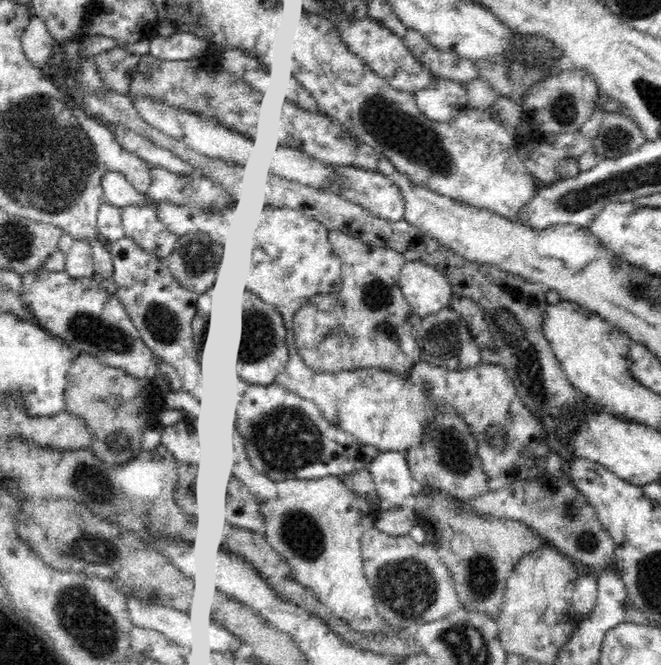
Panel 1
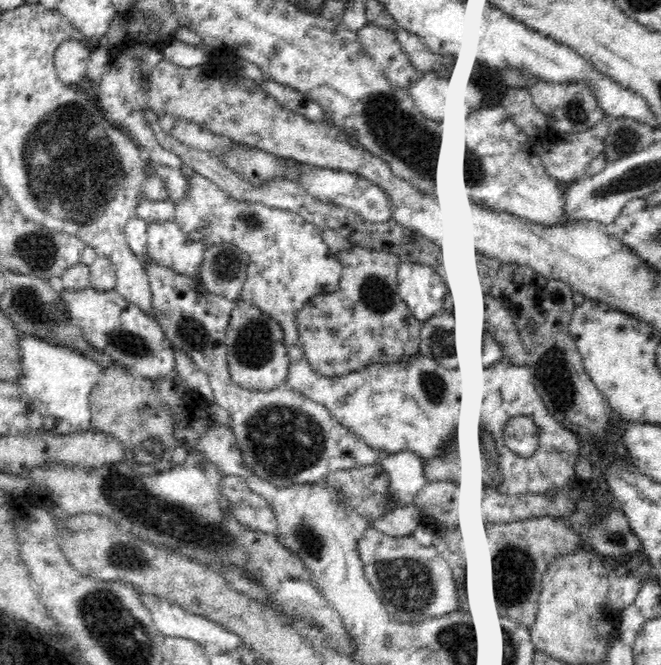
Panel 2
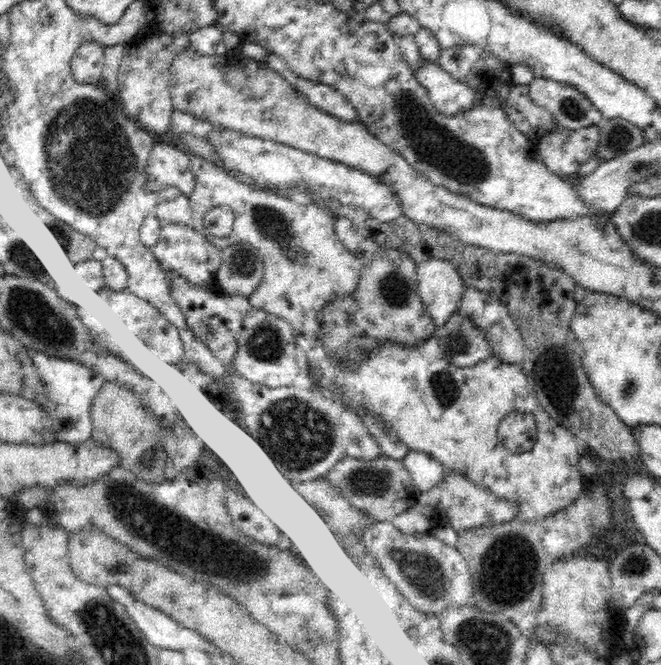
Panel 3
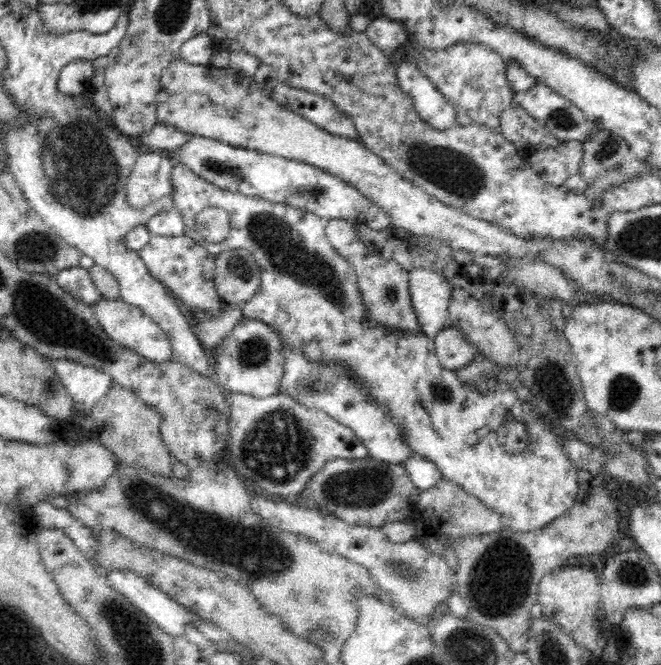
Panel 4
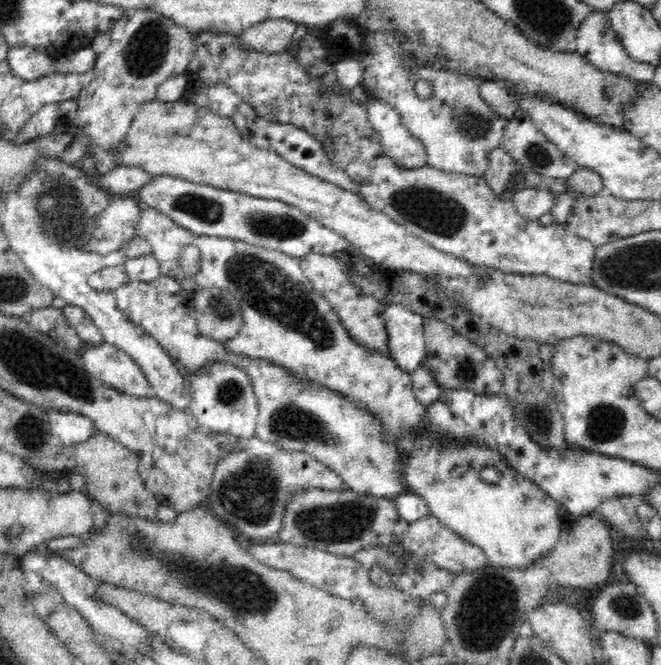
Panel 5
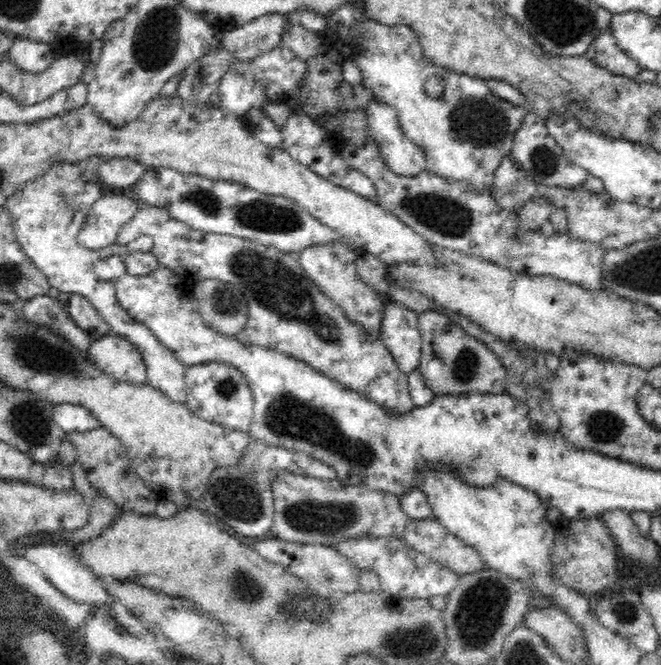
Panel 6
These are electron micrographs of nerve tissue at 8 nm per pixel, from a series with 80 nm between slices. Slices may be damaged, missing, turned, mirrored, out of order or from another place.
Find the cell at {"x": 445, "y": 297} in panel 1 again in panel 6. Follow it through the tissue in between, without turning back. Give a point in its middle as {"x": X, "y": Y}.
{"x": 400, "y": 328}

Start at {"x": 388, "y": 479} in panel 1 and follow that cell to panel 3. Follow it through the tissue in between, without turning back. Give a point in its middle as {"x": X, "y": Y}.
{"x": 426, "y": 472}

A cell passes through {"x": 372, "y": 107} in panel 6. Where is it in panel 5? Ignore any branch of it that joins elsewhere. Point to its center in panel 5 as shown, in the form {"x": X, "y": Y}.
{"x": 408, "y": 154}

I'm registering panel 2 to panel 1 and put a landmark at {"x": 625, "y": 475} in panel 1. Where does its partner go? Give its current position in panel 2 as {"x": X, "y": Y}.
{"x": 651, "y": 470}

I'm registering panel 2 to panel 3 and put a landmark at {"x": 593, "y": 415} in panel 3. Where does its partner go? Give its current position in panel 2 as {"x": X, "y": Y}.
{"x": 594, "y": 419}

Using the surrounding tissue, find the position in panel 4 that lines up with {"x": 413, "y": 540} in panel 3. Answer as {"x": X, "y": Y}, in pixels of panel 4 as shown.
{"x": 405, "y": 546}

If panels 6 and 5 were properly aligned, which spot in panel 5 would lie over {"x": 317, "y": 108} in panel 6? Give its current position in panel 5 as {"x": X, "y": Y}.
{"x": 310, "y": 113}

